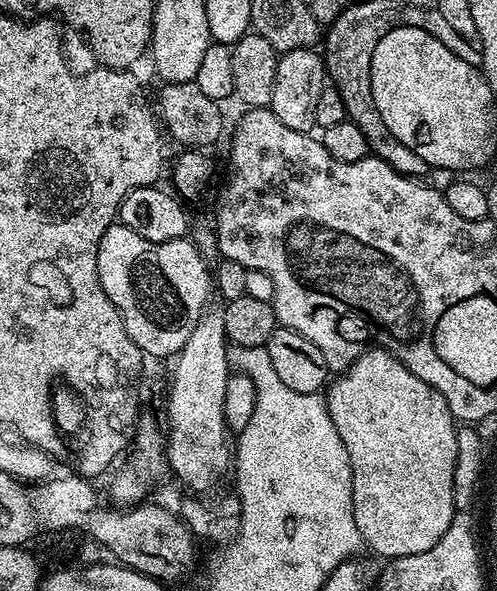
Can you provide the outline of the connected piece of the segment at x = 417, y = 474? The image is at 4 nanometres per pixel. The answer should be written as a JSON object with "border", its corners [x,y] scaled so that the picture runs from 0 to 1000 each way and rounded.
{"border":[[[746,585],[738,594],[728,596],[718,606],[718,613],[702,618],[696,629],[676,635],[664,645],[654,663],[654,675],[662,707],[670,707],[670,721],[678,721],[678,734],[686,734],[686,748],[694,748],[694,761],[702,768],[710,876],[718,883],[724,915],[736,926],[740,920],[759,939],[771,941],[769,944],[791,948],[823,937],[847,937],[855,931],[879,924],[879,917],[887,917],[887,904],[895,904],[895,897],[903,897],[911,876],[920,871],[911,843],[911,795],[920,782],[920,712],[909,704],[891,668],[879,660],[871,660],[871,653],[863,653],[863,646],[847,646],[847,640],[839,640],[839,633],[823,628],[789,596],[779,596],[761,585]]]}

